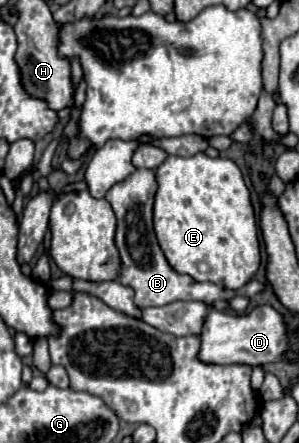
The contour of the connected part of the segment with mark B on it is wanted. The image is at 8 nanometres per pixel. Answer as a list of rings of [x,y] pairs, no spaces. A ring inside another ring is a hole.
[[[137,169],[125,181],[113,185],[107,193],[107,201],[111,203],[115,217],[119,221],[127,221],[131,215],[129,231],[117,231],[115,233],[115,241],[117,241],[117,249],[119,249],[119,257],[121,257],[121,273],[119,273],[117,281],[135,291],[133,303],[139,309],[163,307],[163,305],[169,305],[173,301],[201,301],[211,309],[211,305],[217,299],[233,299],[235,295],[249,295],[251,297],[251,295],[264,289],[264,285],[256,279],[251,279],[239,291],[231,291],[231,289],[225,289],[225,287],[215,285],[215,283],[199,283],[189,275],[177,273],[167,263],[167,259],[165,259],[165,255],[157,243],[155,231],[153,231],[153,197],[155,197],[155,191],[157,191],[155,173],[149,169]]]

